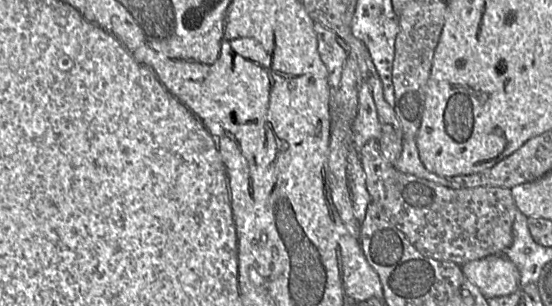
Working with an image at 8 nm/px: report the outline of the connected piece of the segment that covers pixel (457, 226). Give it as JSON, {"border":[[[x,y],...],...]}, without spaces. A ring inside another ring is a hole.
{"border":[[[375,139],[369,140],[359,150],[359,158],[365,175],[365,186],[371,200],[383,207],[390,222],[402,231],[424,256],[462,266],[489,255],[504,255],[505,250],[512,245],[512,225],[519,210],[511,189],[488,186],[454,189],[403,173],[383,156]]]}

